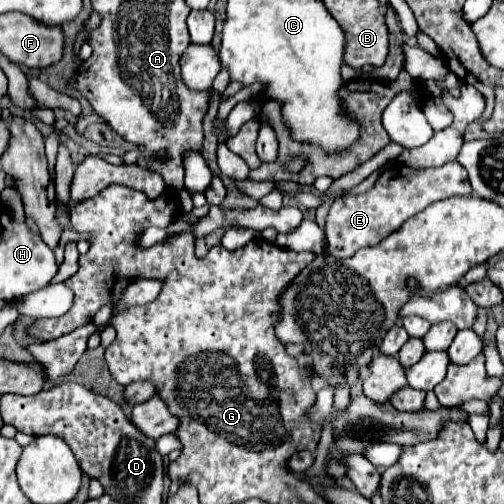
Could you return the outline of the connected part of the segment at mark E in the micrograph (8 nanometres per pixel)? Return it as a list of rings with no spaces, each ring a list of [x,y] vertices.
[[[402,163],[384,171],[372,189],[362,195],[348,195],[334,201],[328,211],[325,224],[327,239],[326,253],[334,255],[336,259],[346,259],[354,255],[354,251],[362,247],[374,247],[385,239],[394,229],[398,229],[406,219],[414,217],[418,211],[424,211],[428,205],[448,199],[452,195],[470,195],[472,187],[468,183],[466,169],[456,163],[444,163],[436,169],[412,169]]]

